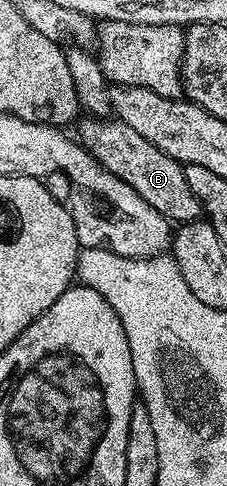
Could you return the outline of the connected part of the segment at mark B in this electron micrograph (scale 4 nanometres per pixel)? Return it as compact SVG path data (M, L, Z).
M87 116L81 118L79 123L76 132L79 142L110 174L132 186L146 203L152 204L168 221L179 225L197 221L203 216L202 205L188 185L185 166L165 155L154 143L149 143L144 135L137 134L132 127L117 119Z

